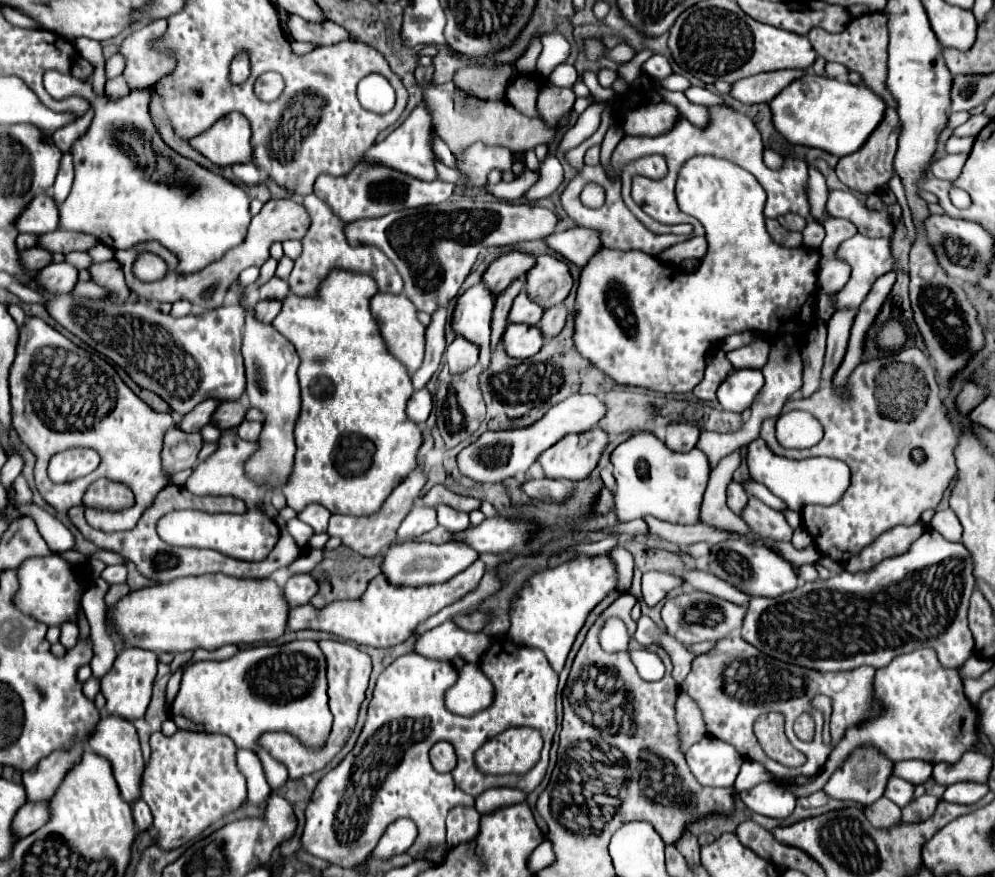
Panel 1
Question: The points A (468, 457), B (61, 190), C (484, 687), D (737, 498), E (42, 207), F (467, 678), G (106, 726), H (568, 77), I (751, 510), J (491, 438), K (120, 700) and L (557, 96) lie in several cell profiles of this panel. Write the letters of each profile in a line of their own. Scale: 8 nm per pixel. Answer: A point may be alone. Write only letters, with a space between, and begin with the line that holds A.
A J
B
C F
D
E
G
H
I
K
L

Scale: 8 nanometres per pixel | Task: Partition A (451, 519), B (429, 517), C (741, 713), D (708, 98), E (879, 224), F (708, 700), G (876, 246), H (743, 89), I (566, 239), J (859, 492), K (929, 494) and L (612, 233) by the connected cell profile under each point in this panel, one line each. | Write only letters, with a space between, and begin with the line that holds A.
A
B
C F
D
E
G
H
I
J K
L

